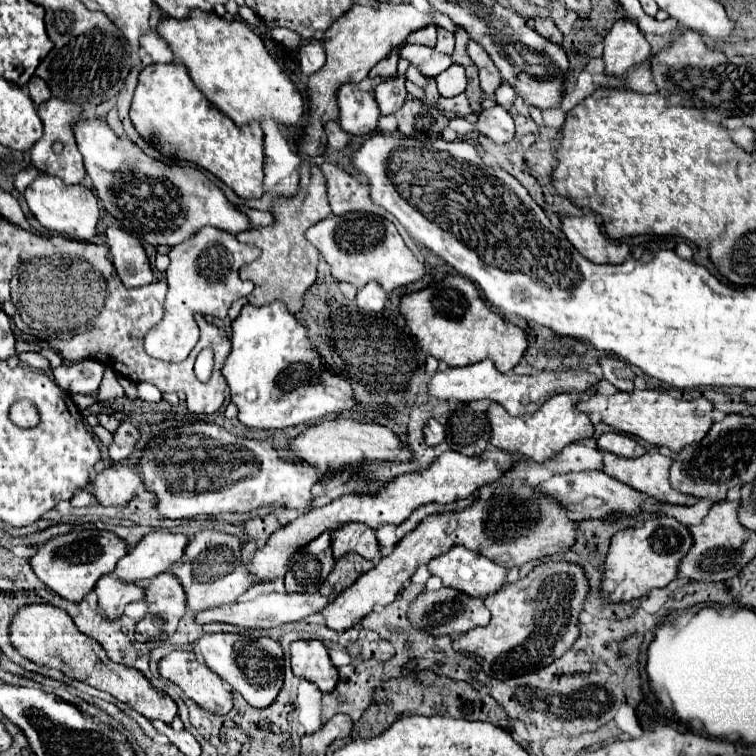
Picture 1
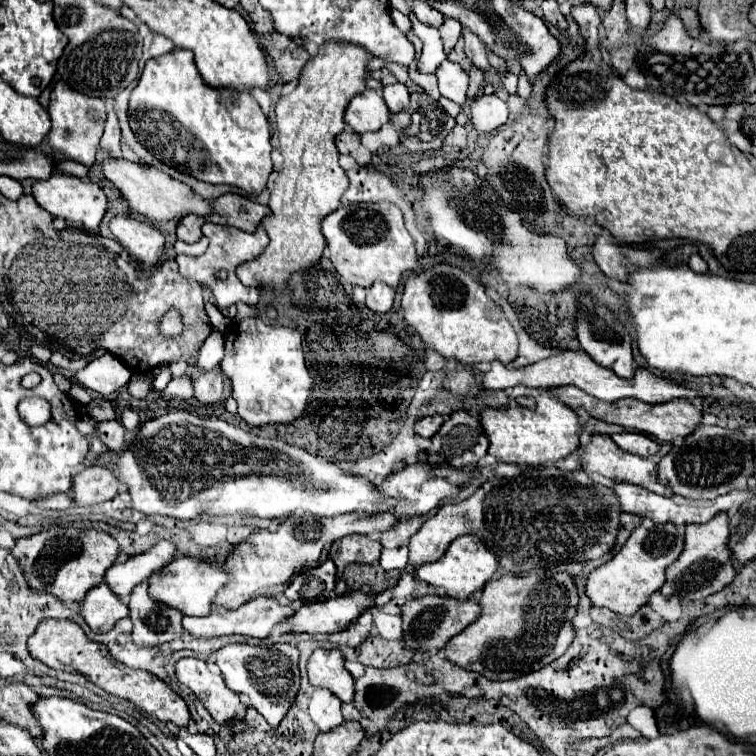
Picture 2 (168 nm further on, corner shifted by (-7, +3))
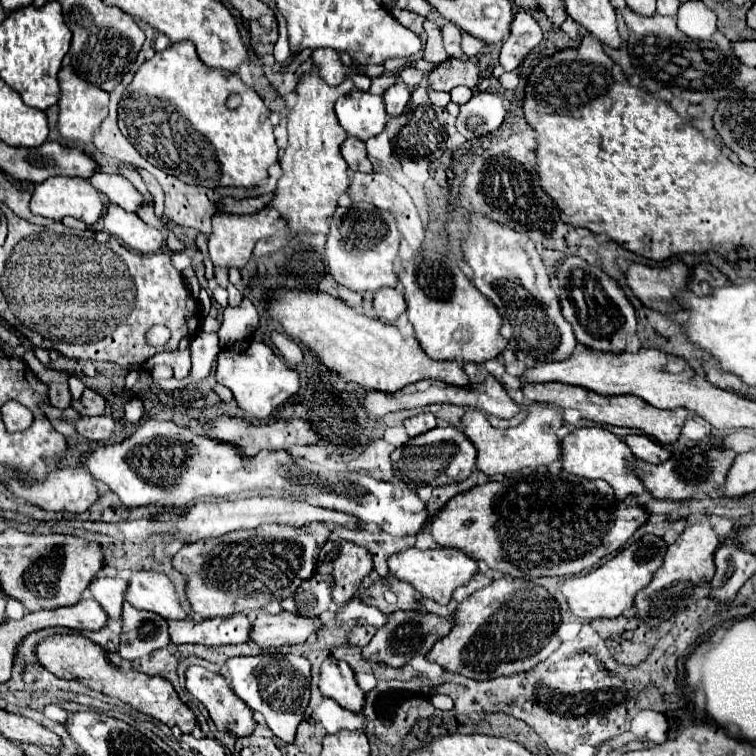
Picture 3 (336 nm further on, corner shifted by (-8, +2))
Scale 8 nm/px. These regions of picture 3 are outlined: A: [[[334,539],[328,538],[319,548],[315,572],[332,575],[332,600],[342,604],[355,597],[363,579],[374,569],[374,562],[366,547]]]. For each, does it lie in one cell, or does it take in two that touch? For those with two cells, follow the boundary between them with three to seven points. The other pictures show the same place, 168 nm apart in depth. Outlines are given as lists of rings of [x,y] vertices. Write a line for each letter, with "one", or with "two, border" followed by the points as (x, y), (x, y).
A: one

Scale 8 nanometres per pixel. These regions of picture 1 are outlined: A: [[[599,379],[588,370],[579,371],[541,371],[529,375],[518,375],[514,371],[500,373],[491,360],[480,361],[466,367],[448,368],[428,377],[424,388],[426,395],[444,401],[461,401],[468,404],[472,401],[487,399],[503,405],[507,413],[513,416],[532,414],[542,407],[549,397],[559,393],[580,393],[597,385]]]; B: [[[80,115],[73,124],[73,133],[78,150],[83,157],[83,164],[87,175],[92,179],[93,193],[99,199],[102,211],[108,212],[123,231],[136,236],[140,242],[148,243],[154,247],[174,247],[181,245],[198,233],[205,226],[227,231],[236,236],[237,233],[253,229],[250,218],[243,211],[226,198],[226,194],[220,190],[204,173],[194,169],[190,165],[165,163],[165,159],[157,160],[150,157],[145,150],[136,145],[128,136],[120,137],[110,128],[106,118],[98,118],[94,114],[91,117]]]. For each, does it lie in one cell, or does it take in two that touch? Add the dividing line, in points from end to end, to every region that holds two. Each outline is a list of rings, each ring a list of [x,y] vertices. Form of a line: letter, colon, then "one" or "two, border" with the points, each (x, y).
A: one
B: one

